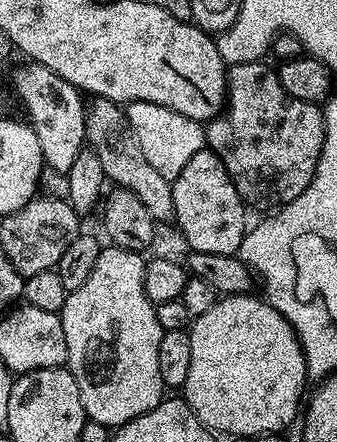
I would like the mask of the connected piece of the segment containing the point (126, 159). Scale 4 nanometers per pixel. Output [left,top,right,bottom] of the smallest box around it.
[86,97,173,224]

